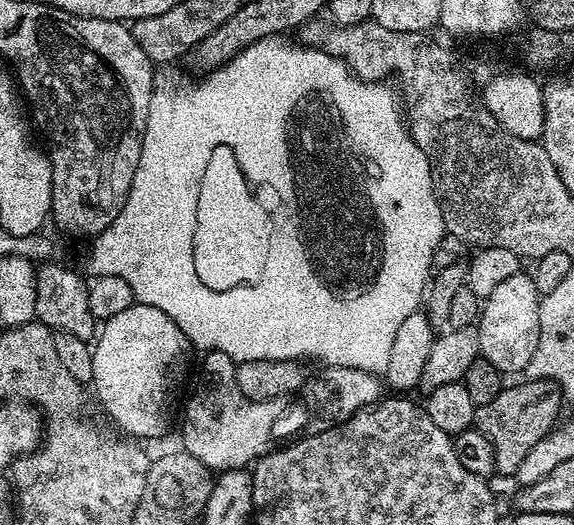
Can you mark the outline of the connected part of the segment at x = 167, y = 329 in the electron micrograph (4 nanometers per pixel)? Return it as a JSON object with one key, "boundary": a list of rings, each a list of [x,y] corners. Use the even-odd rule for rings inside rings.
{"boundary":[[[140,304],[129,306],[125,311],[119,312],[114,318],[106,321],[101,327],[99,333],[96,335],[95,345],[92,347],[93,380],[91,383],[92,389],[97,389],[97,396],[95,392],[95,398],[99,403],[100,409],[108,414],[122,431],[125,429],[129,433],[126,435],[132,436],[134,439],[142,440],[141,438],[159,437],[169,426],[169,389],[176,384],[177,374],[181,374],[185,370],[185,353],[191,350],[189,339],[186,338],[185,333],[175,324],[175,320],[171,320],[171,316],[167,316],[159,308],[155,308],[154,306],[142,306]]]}

